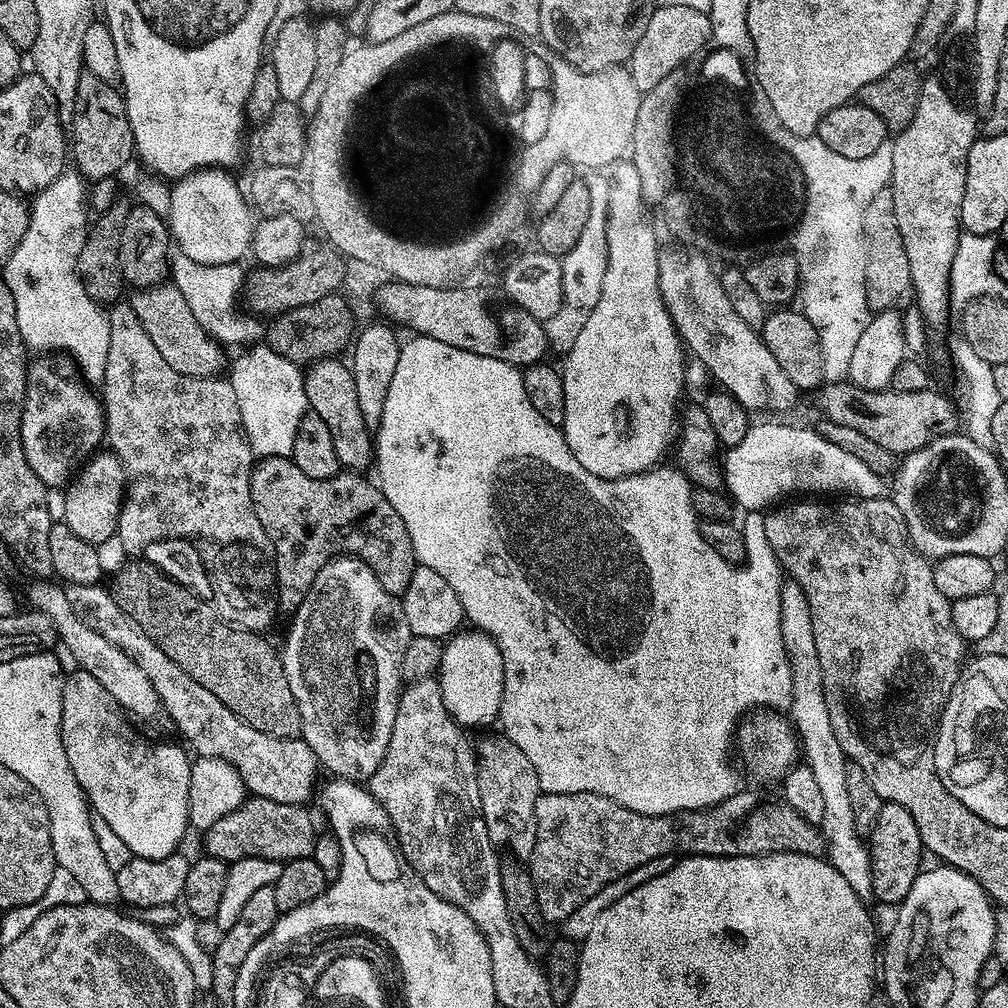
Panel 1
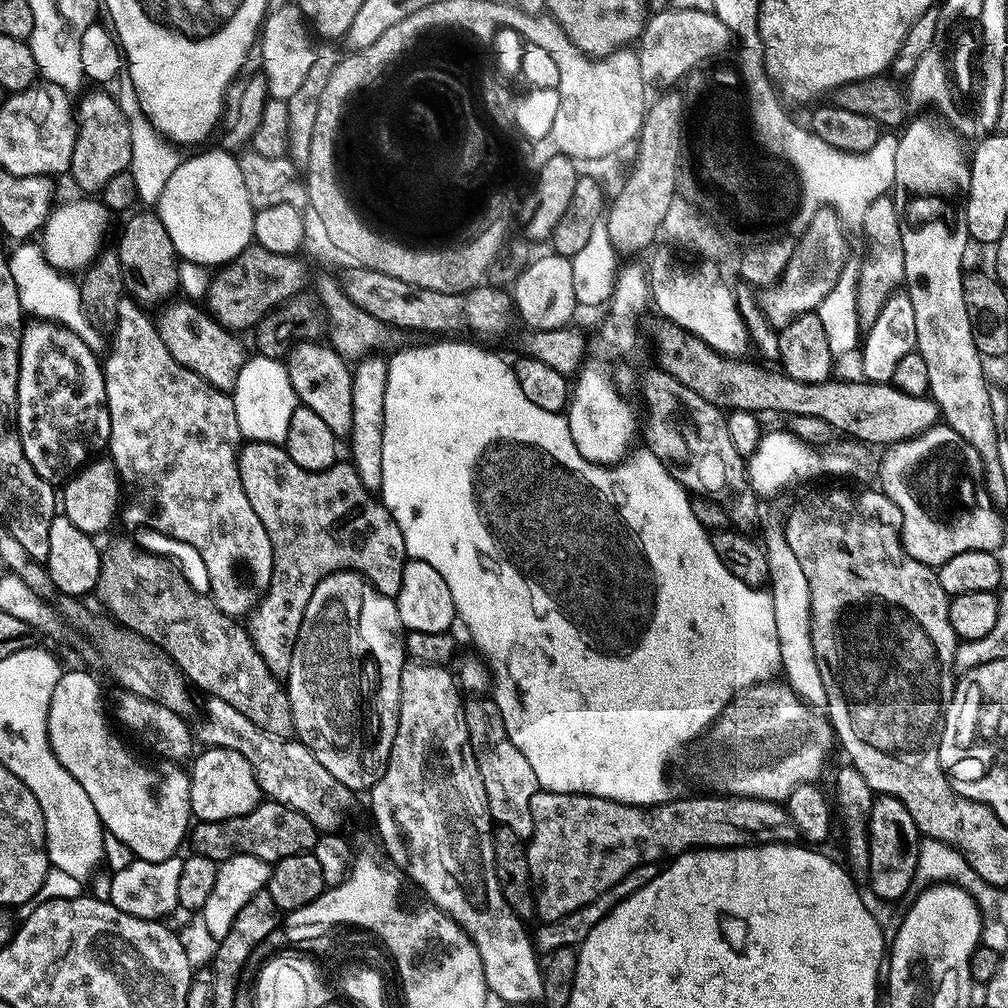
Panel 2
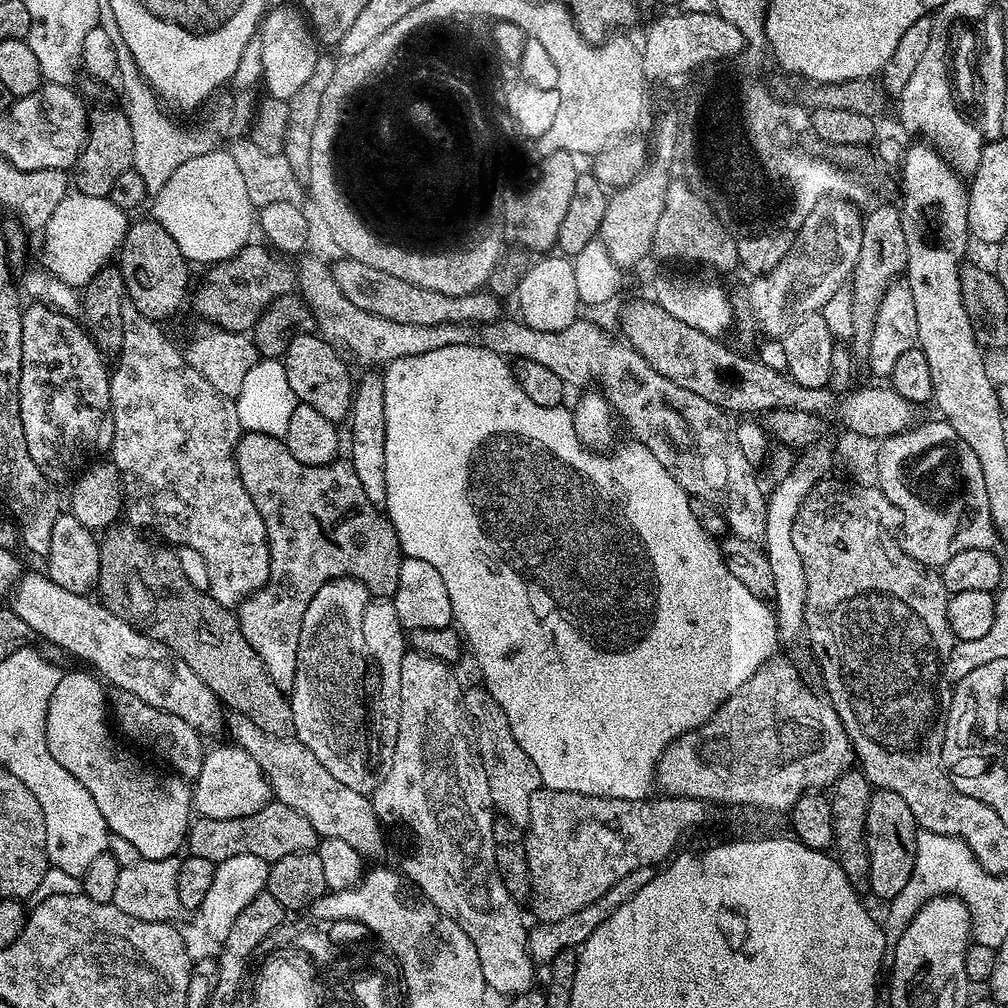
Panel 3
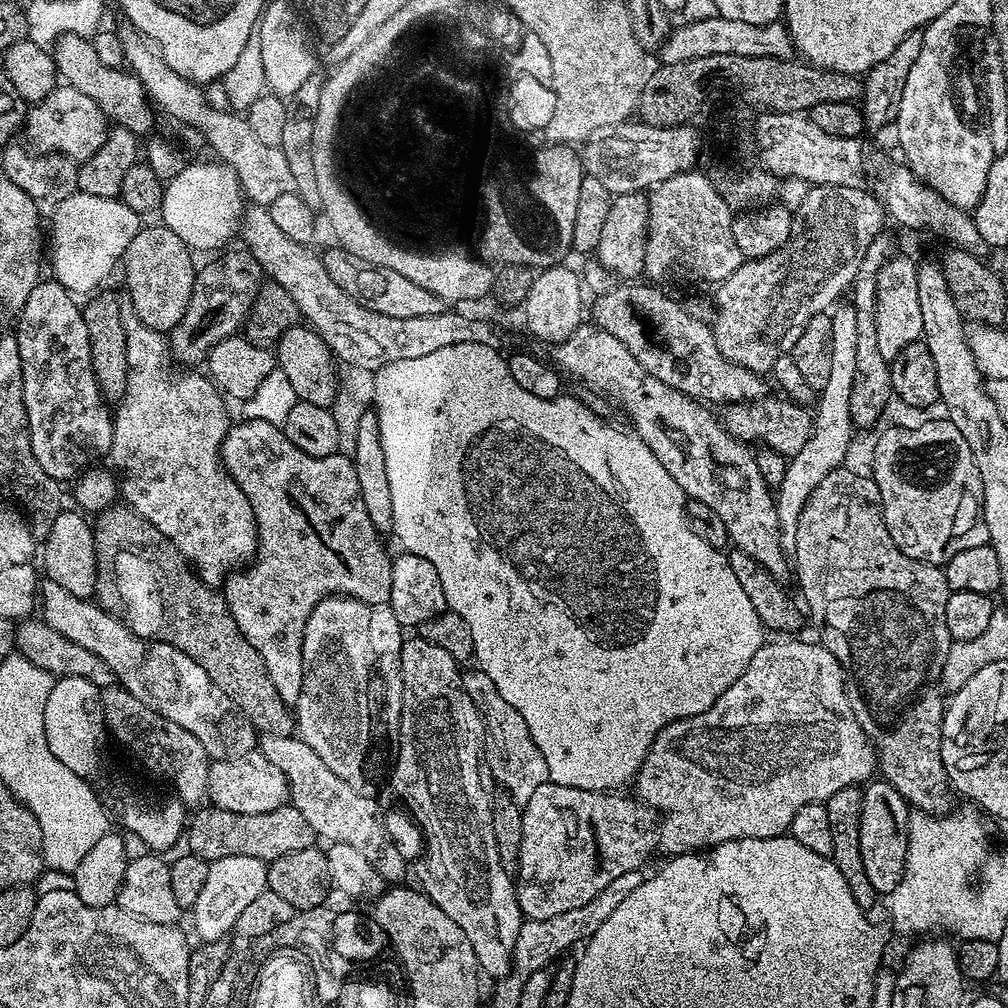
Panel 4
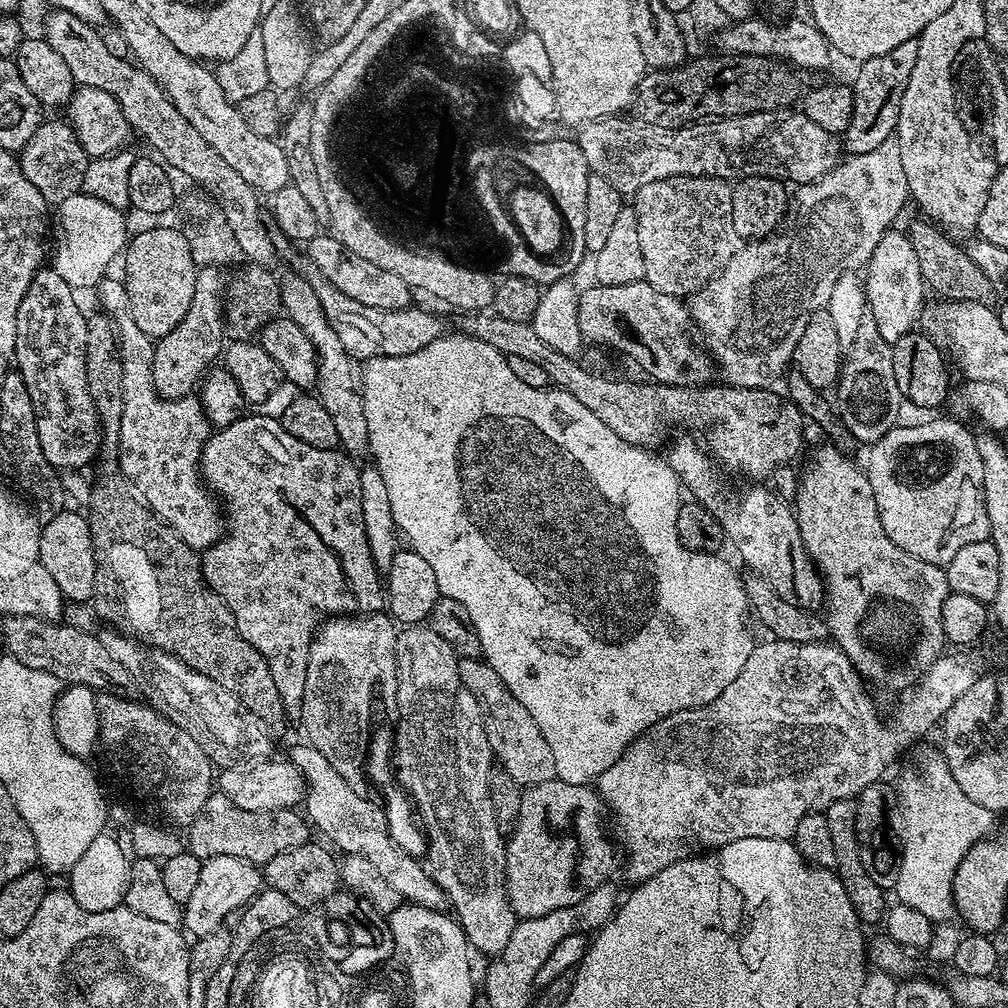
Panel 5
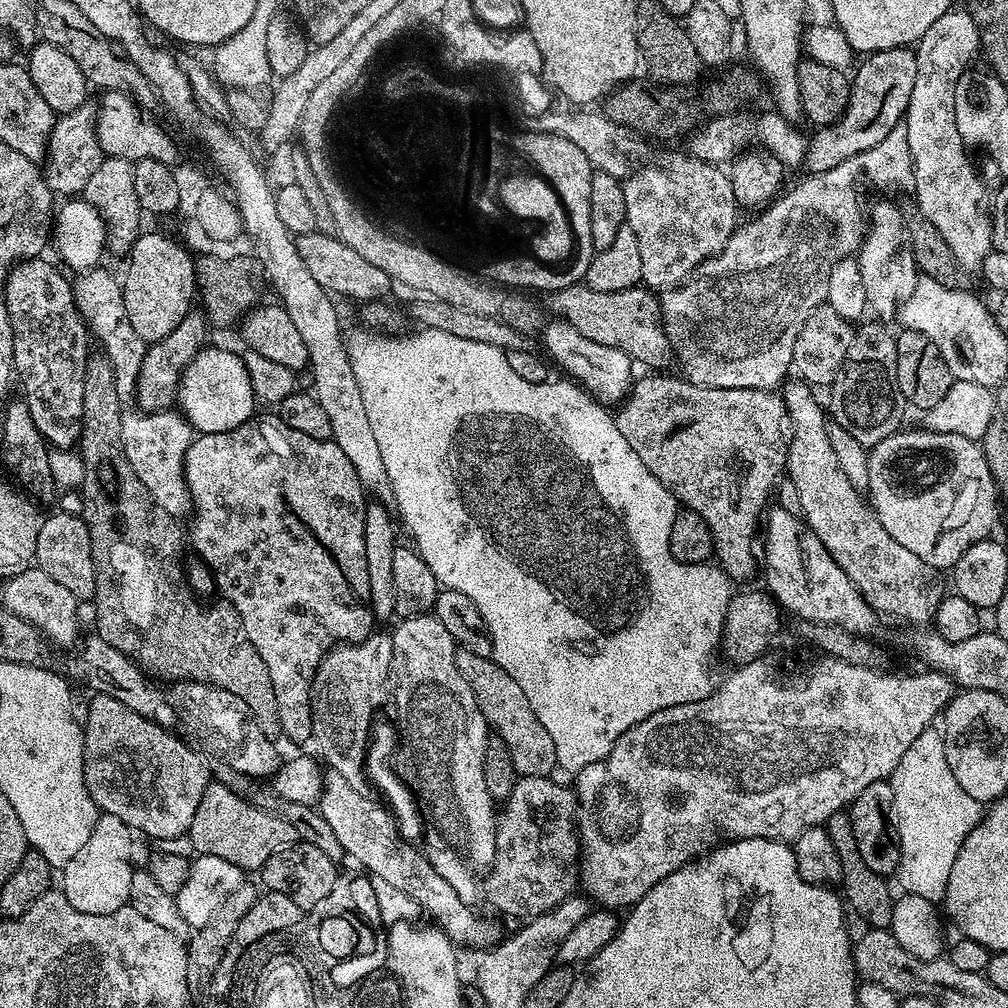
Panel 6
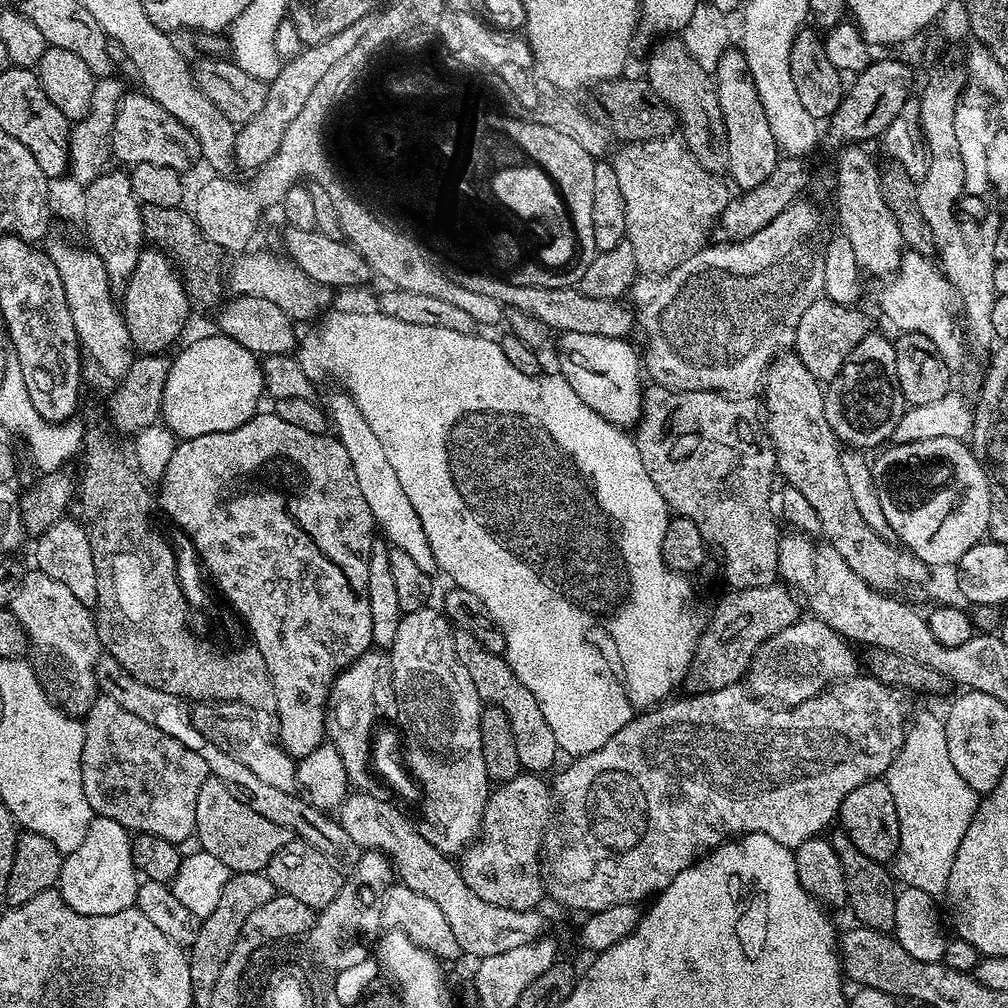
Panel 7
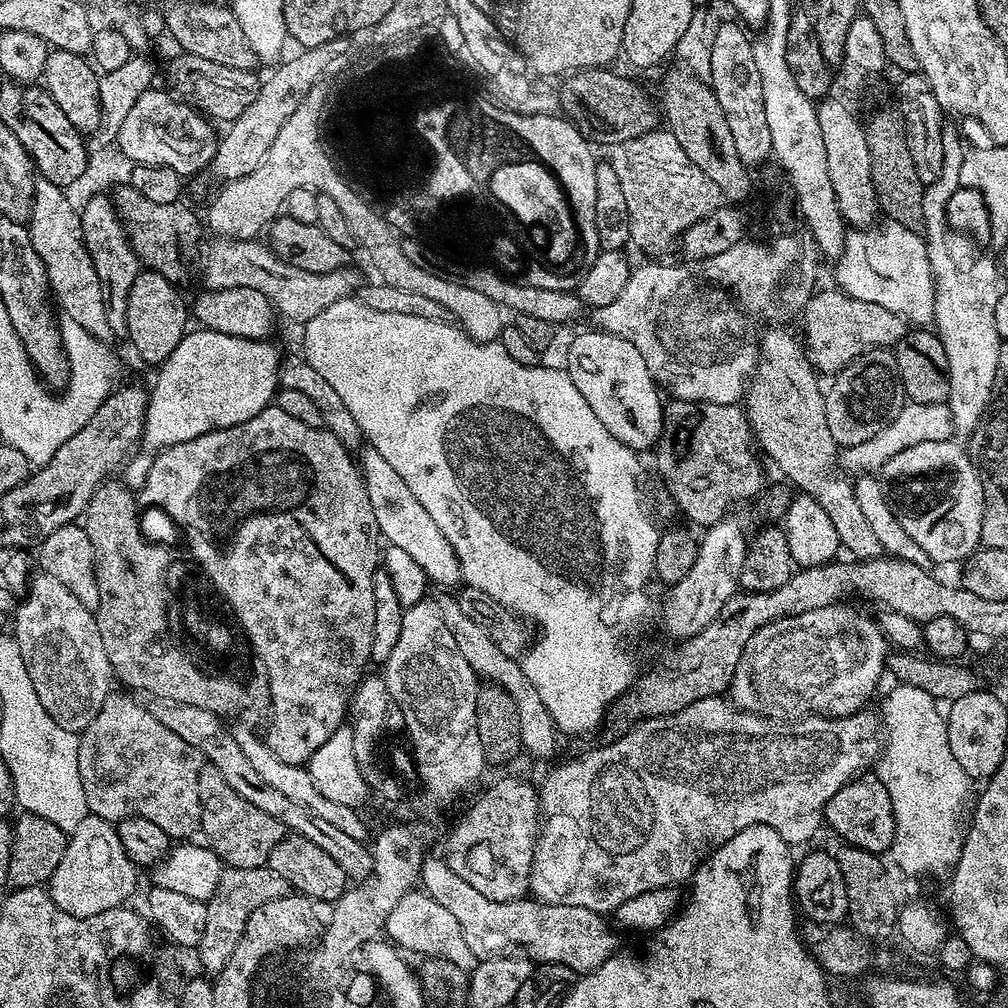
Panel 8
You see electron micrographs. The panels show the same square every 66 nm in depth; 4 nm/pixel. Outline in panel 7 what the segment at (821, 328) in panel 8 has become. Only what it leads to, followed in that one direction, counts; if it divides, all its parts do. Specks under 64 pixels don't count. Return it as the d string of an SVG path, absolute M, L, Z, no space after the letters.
M827 298L810 302L809 308L802 313L796 331L794 351L796 357L814 374L814 378L821 382L830 382L842 370L850 350L862 342L870 331L868 320L859 312L859 307L839 304Z

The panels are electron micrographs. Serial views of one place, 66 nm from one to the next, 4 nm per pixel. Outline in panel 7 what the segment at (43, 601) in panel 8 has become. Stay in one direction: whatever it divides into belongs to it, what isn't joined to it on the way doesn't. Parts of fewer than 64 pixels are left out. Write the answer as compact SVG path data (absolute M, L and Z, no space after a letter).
M31 571L15 585L10 611L26 630L30 645L30 663L48 697L68 715L83 718L88 715L90 706L98 695L96 663L100 661L102 649L96 633L96 617L86 606L82 606L82 602L78 602L78 598L74 598L74 594L70 594L67 586L62 586L62 582L54 582L54 578L50 578L50 574L45 572Z

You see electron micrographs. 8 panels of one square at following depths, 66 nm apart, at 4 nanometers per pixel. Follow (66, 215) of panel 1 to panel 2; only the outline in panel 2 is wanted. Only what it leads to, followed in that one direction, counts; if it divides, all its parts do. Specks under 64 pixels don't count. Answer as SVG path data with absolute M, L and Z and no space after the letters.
M20 242L11 249L8 269L14 274L14 286L18 286L18 298L25 313L40 322L51 322L68 328L93 350L99 349L100 332L95 328L93 317L80 301L80 289L71 275L51 265L44 256L44 250L36 242Z

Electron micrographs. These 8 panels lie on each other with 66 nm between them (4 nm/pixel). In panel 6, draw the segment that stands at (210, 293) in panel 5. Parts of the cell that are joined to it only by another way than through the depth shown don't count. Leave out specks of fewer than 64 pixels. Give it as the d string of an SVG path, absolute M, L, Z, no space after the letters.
M193 310L186 314L186 318L182 318L182 322L178 322L178 326L174 326L174 330L170 330L170 334L166 334L166 338L151 341L145 347L142 370L138 370L134 393L134 400L140 403L137 405L143 411L167 412L177 403L182 374L201 348L209 343L208 332L210 325L203 311Z

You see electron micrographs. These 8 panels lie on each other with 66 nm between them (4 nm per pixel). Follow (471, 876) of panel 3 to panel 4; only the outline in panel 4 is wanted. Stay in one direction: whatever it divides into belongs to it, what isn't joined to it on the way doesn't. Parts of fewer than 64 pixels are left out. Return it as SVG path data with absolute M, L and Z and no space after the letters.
M419 634L413 635L413 640L411 637L404 641L402 654L400 655L400 665L402 666L402 682L404 683L404 693L400 695L400 700L404 705L400 711L398 725L400 737L396 740L396 765L392 768L392 788L396 791L398 799L405 800L408 803L413 818L420 823L420 828L424 831L424 857L416 864L416 876L420 879L421 884L419 884L419 887L424 895L429 896L440 907L442 914L446 914L446 918L458 922L458 930L462 930L462 934L466 934L466 942L470 942L470 946L474 950L474 958L479 971L483 975L485 972L486 975L492 976L491 978L499 978L513 969L512 955L514 954L515 943L518 940L522 917L520 915L520 903L516 901L516 885L513 877L505 870L498 858L498 846L494 842L494 829L490 827L494 781L492 773L488 770L488 764L484 760L486 747L484 723L480 717L480 711L477 710L470 698L470 694L466 694L464 689L461 665L454 658L450 658L450 654L446 654L446 650L442 650L442 646L434 646L434 642L426 642Z

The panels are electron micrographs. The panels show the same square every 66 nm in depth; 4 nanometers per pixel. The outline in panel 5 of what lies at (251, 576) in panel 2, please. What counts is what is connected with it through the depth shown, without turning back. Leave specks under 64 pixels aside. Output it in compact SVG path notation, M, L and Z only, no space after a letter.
M105 278L98 285L103 315L111 318L120 337L120 361L122 362L122 414L120 415L120 465L118 471L132 486L133 492L143 500L145 506L155 516L168 524L194 550L210 548L220 541L226 531L226 516L222 504L207 487L200 475L200 455L204 443L210 435L208 417L204 415L204 406L195 395L189 394L177 400L162 398L154 390L152 367L154 366L153 337L142 334L142 329L134 323L134 314L130 314L130 294L126 294L123 279Z

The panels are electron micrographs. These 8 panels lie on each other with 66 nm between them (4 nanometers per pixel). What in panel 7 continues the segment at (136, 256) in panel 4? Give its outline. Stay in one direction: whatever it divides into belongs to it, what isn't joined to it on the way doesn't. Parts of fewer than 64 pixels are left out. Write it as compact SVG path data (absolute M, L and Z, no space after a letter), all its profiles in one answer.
M145 250L130 274L130 282L122 294L122 311L126 330L130 330L133 349L140 354L164 354L179 338L188 324L190 301L184 281L175 264L163 252Z

